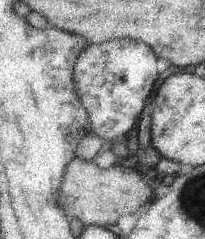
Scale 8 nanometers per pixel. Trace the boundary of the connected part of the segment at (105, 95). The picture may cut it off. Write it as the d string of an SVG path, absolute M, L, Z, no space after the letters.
M132 38L93 43L93 46L89 46L89 50L81 54L80 61L77 62L76 73L73 74L73 82L77 84L77 94L81 96L81 102L85 104L92 119L94 132L101 138L105 138L108 143L114 143L119 140L120 136L126 135L129 130L137 127L139 118L149 102L149 96L155 88L155 82L159 80L157 62L159 58L151 50L151 46Z

